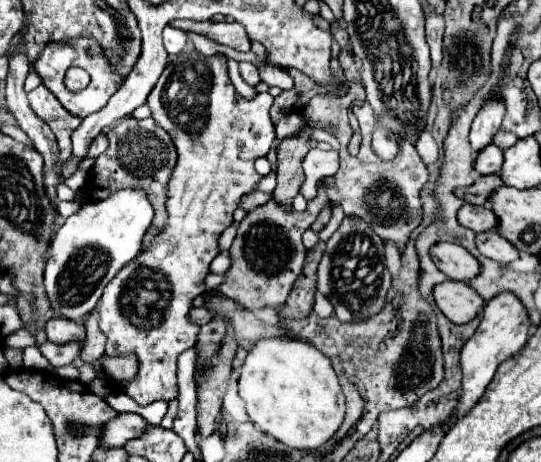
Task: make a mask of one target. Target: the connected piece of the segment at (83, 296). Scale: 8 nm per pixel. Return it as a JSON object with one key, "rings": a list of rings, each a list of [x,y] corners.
{"rings":[[[121,189],[107,199],[89,203],[71,215],[57,231],[49,247],[45,267],[45,289],[51,307],[61,317],[79,321],[91,313],[103,295],[105,285],[135,259],[143,237],[153,223],[153,207],[141,189]]]}

